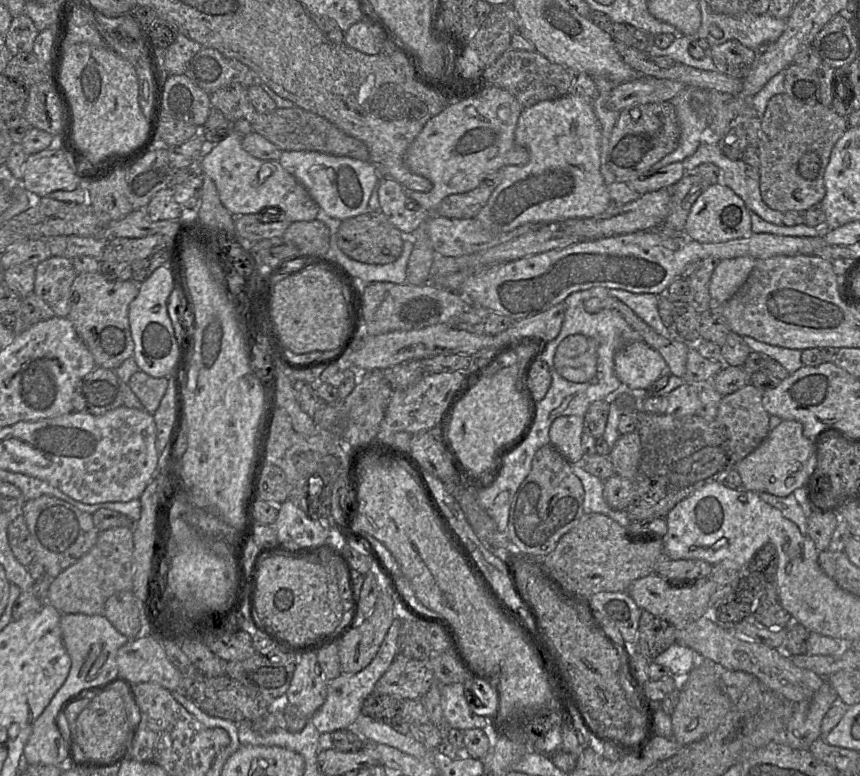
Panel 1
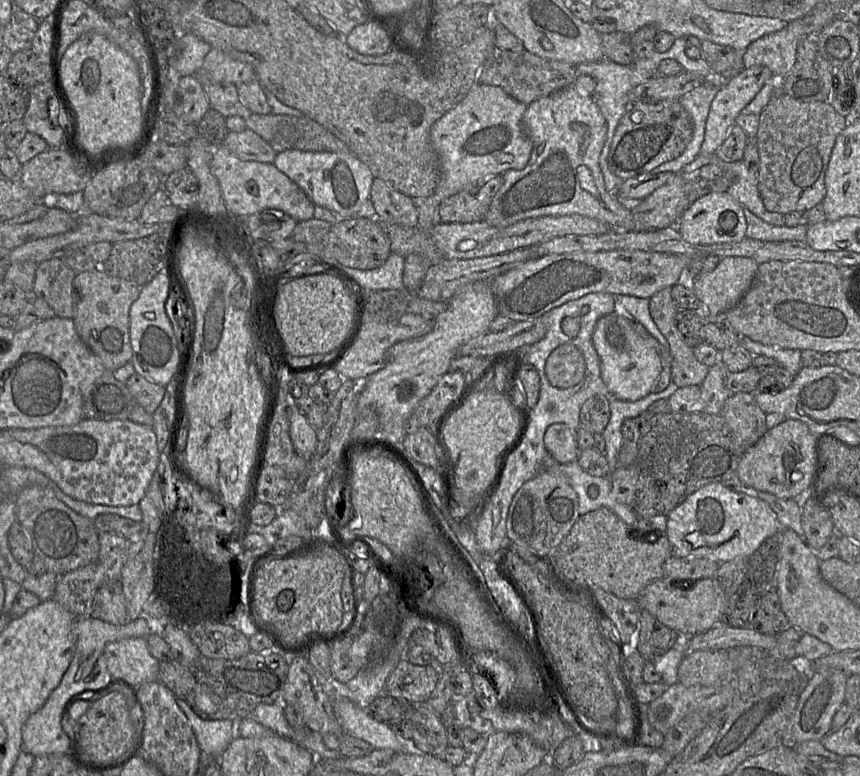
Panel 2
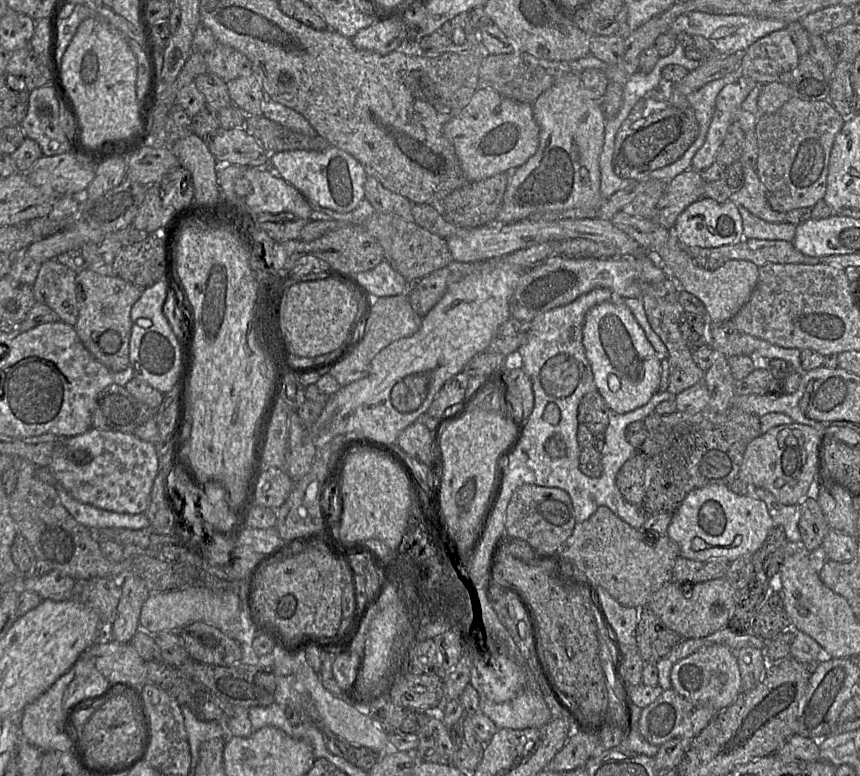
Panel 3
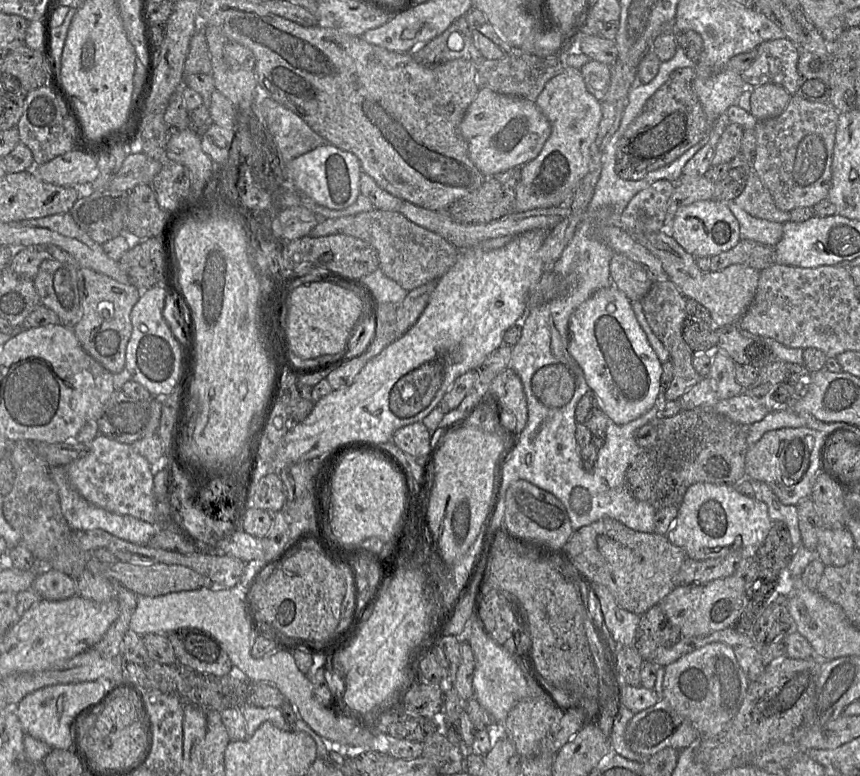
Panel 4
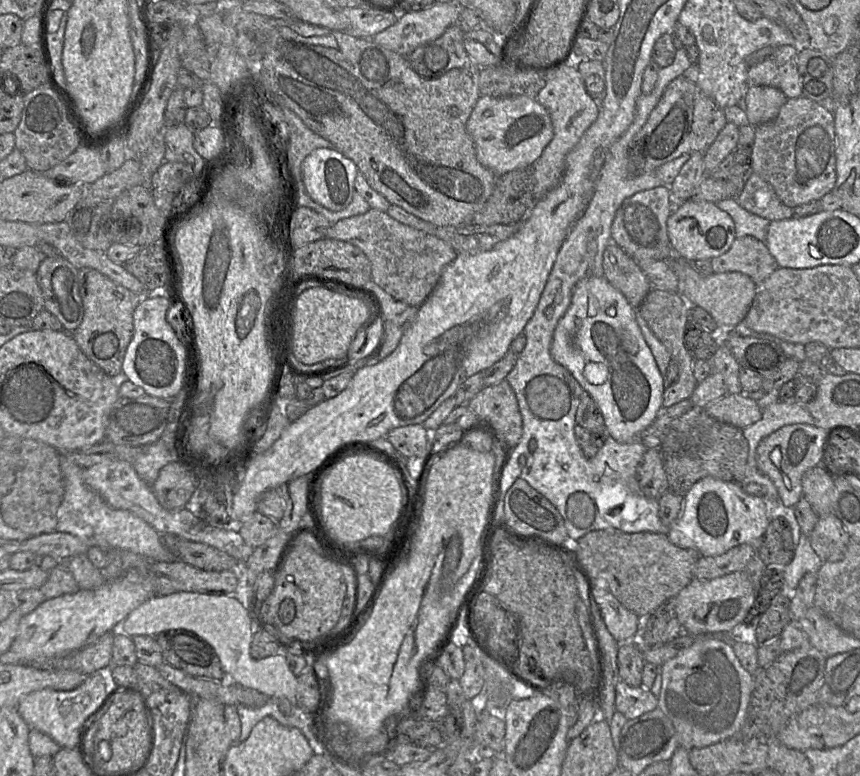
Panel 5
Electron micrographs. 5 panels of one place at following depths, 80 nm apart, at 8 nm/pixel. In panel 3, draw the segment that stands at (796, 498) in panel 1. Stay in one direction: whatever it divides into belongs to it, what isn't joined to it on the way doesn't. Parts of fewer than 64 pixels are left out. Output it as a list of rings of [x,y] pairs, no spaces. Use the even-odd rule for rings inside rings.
[[[761,487],[752,488],[751,495],[765,502],[774,526],[784,528],[789,542],[801,541],[799,531],[799,503],[796,505],[784,505],[780,503],[771,492]]]

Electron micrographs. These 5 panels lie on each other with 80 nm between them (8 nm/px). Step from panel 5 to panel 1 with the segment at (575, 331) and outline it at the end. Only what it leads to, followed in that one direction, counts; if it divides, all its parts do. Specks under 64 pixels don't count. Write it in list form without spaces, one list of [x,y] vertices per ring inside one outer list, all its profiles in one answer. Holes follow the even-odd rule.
[[[643,341],[633,342],[616,353],[614,372],[629,391],[645,391],[658,378],[670,375],[661,354]]]

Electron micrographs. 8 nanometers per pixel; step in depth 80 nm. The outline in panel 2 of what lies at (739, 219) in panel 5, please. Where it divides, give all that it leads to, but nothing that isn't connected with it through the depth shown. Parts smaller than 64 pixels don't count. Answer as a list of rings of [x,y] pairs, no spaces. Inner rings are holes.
[[[742,206],[746,219],[746,238],[762,241],[805,241],[807,225],[788,227],[774,226],[754,215]]]

